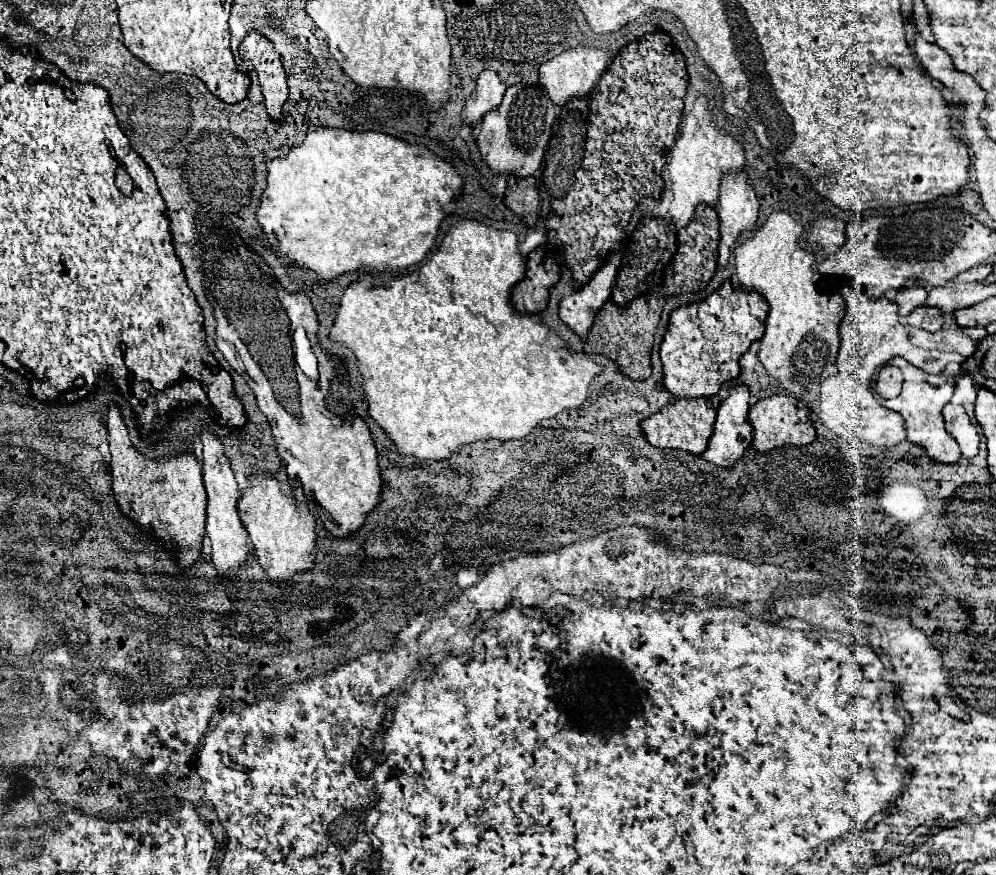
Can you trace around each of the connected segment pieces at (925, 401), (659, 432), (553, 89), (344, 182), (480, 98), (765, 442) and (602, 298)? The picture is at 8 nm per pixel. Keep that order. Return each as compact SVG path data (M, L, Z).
M902 357L890 359L888 365L896 365L904 373L904 385L902 385L902 393L896 399L884 399L884 405L900 411L900 415L906 421L906 437L912 443L922 445L934 461L956 463L960 459L960 447L958 447L956 439L950 437L950 433L946 431L946 427L944 427L946 423L942 417L942 407L950 401L950 397L954 393L954 379L948 379L944 373L932 375L922 369L916 369L912 363L908 363Z
M698 397L698 399L674 399L670 405L660 409L656 415L644 419L642 431L646 439L662 449L686 449L690 453L702 453L708 445L708 439L712 437L712 425L716 419L716 409L720 405L720 399L714 397Z
M574 47L574 49L566 49L560 55L556 55L554 59L546 61L544 65L540 65L538 75L540 75L540 83L548 89L548 95L552 97L552 101L556 105L566 103L570 97L582 97L588 95L590 89L594 89L596 81L602 77L602 73L608 69L610 63L610 53L606 49L594 49L594 47Z
M318 127L316 131L308 133L304 143L294 147L286 157L272 159L266 163L266 167L268 167L268 187L262 193L262 205L256 213L256 219L260 221L264 233L268 235L270 247L276 251L276 255L282 259L284 265L294 261L298 265L304 265L304 267L316 271L326 281L334 279L342 273L356 271L356 269L404 271L412 265L418 265L430 253L430 249L434 247L434 243L440 235L440 225L444 221L444 207L456 197L456 193L464 185L464 179L458 175L456 167L450 161L438 157L432 149L428 149L424 145L414 145L404 139L380 133L380 131L352 131L352 129L340 129L340 127Z
M484 69L478 77L474 93L466 101L466 125L474 125L478 119L482 119L490 109L498 107L502 101L502 95L506 91L506 83L500 79L498 71Z
M776 395L760 399L758 403L754 403L750 407L750 423L754 427L752 445L756 449L768 451L768 449L782 447L782 445L808 445L808 443L812 443L814 437L816 437L814 425L812 423L802 423L798 419L798 409L802 405L804 403L796 397L776 397Z
M610 253L586 285L574 289L572 295L560 301L560 319L570 325L580 337L586 337L588 329L592 327L594 315L610 297L612 285L616 281L616 267L618 265L614 263L614 255Z

